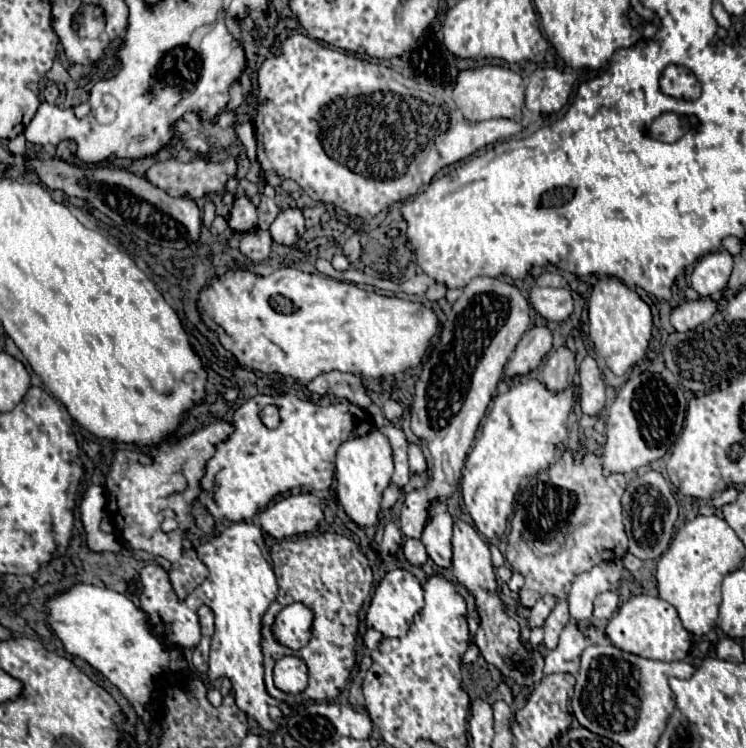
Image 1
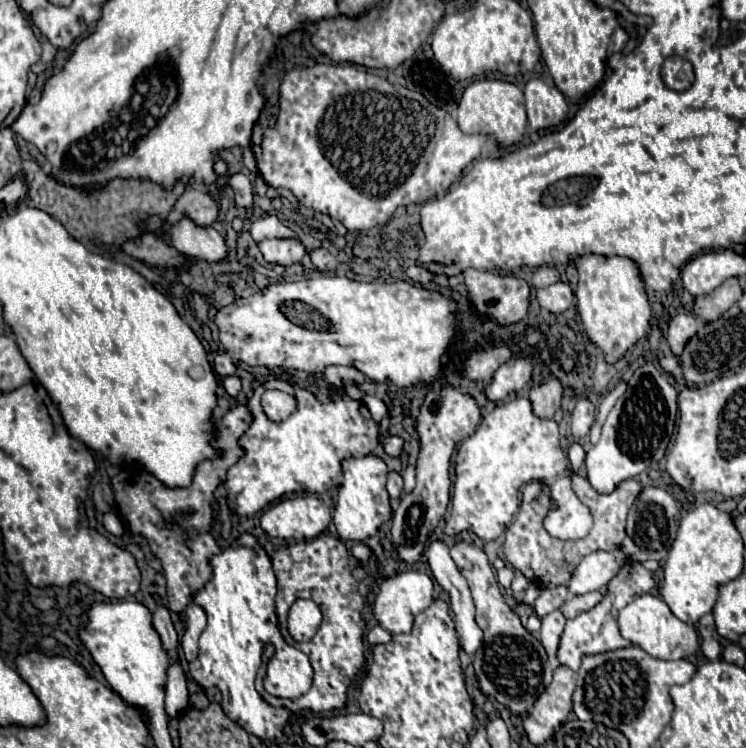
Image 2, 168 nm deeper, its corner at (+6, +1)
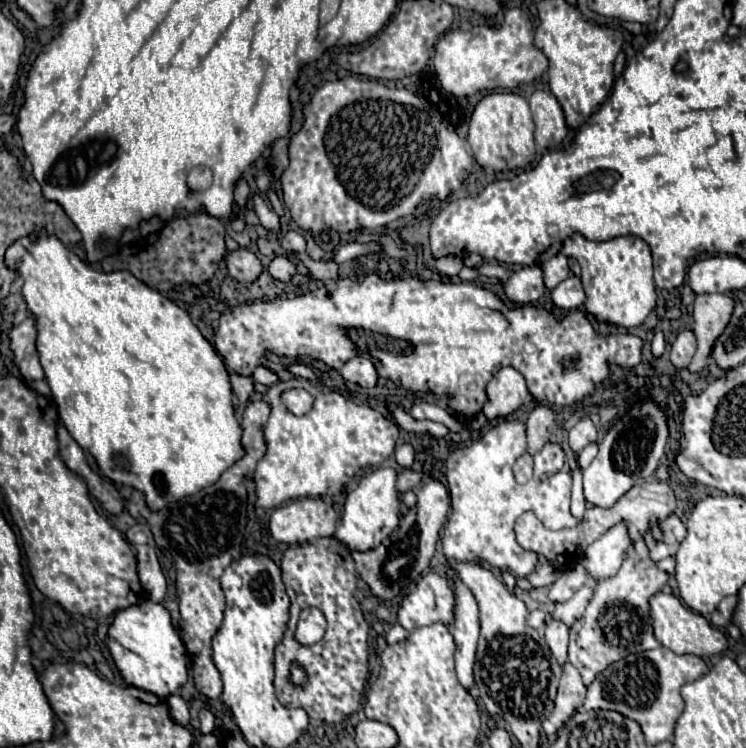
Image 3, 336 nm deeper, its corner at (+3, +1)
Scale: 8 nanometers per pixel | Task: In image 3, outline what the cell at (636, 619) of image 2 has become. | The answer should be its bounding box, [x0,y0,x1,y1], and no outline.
[650,592,728,656]

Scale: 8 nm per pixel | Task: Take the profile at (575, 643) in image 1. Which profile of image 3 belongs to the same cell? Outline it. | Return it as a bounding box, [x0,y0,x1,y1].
[568,540,670,686]

